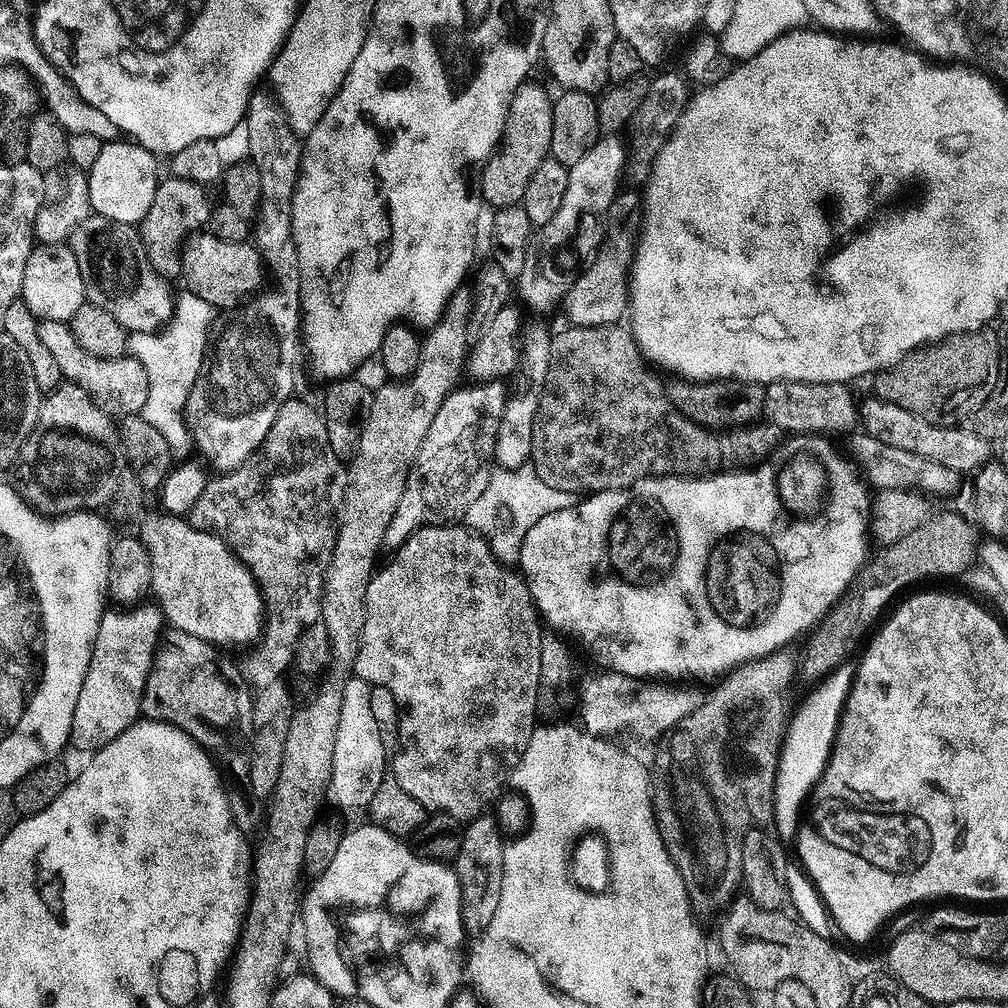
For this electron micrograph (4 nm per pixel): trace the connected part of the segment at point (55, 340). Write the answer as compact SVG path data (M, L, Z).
M63 320L40 321L38 338L55 359L61 377L71 384L82 386L82 390L86 390L108 416L123 418L143 413L146 394L150 394L150 382L146 378L146 370L142 370L142 362L138 362L131 354L122 358L98 358L82 350L78 338L74 338L71 327Z

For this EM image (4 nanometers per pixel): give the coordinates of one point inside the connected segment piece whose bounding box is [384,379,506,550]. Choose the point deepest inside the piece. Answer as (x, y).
(457, 460)

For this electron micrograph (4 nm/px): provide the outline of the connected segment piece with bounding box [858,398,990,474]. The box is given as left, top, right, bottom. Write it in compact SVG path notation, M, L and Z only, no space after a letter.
M869 398L861 404L859 401L858 420L864 423L863 431L878 442L889 444L894 450L902 450L906 454L914 454L923 460L941 464L957 474L968 471L971 473L979 468L990 454L988 453L989 441L983 440L977 432L964 426L931 424L885 400Z

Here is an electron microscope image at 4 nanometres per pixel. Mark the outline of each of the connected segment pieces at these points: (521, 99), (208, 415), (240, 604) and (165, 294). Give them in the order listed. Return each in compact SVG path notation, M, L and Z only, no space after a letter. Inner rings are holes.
M525 82L514 94L510 102L510 110L506 118L504 132L500 135L500 142L492 154L491 160L484 163L478 173L478 191L483 203L490 206L489 209L515 208L523 201L526 194L526 185L542 162L550 156L550 130L552 129L552 100L538 85L533 82Z
M295 275L288 276L284 280L285 288L280 288L277 292L265 291L263 294L257 295L256 300L248 309L243 309L244 316L240 316L237 320L232 320L224 328L224 333L216 340L216 345L211 345L210 355L207 357L206 363L200 373L200 377L194 382L194 386L190 392L188 399L188 407L186 409L186 419L188 428L192 431L192 443L197 449L208 452L208 458L216 467L217 473L229 472L232 468L237 468L250 458L250 454L254 454L254 450L258 450L260 443L266 438L266 434L270 430L270 426L274 426L274 418L278 418L278 410L288 400L293 399L294 392L292 387L296 384L296 359L299 358L300 352L302 356L302 313L300 310L300 293L297 288L298 280Z
M167 514L161 516L162 518L150 516L143 521L144 529L139 529L138 535L150 554L150 592L152 596L156 595L155 601L163 612L165 621L175 631L185 632L188 636L200 638L202 642L213 646L259 641L264 630L264 598L251 570L228 549L228 544L222 542L222 538L218 538L213 532L198 530L184 518Z
M89 215L72 232L70 247L82 270L87 303L114 314L129 333L160 332L173 319L174 292L168 285L171 283L150 266L144 240L133 225Z

